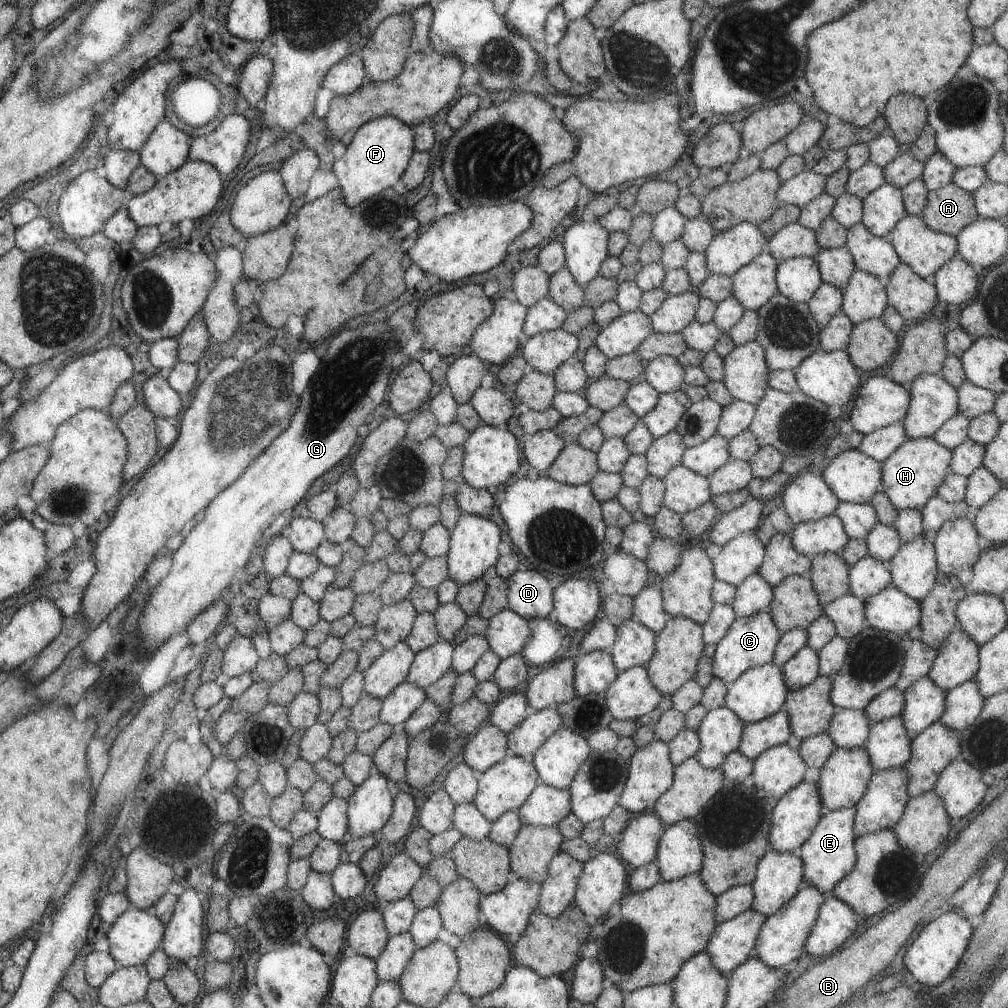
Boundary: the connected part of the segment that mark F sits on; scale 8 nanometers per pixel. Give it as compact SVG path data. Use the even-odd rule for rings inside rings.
M381 115L362 124L355 131L343 154L333 161L330 168L337 179L343 204L349 208L357 206L362 200L393 186L407 168L413 151L411 127L397 118Z

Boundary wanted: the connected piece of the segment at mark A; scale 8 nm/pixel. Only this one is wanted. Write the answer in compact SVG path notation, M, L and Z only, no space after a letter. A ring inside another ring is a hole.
M948 182L941 188L928 191L926 204L919 215L927 228L951 236L956 236L962 228L971 224L978 217L973 206L971 193L962 191L952 182Z

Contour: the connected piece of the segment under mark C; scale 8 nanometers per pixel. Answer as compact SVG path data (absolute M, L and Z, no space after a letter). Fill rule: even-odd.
M767 610L756 612L747 618L735 618L715 645L710 666L712 676L723 680L728 685L748 668L772 662L780 635Z

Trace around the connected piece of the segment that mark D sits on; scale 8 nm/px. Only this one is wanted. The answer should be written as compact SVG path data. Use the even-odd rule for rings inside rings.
M518 569L507 579L507 609L526 620L543 618L552 607L549 582L540 573Z

